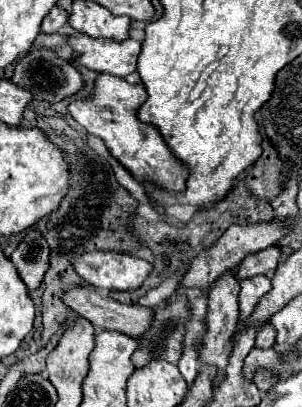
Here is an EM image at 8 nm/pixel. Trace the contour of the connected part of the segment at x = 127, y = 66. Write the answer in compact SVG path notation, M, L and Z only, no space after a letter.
M83 32L67 36L67 44L73 48L73 62L89 70L109 72L121 78L135 72L137 56L141 50L141 42L133 38L127 38L125 42L117 44L113 40L91 38Z

